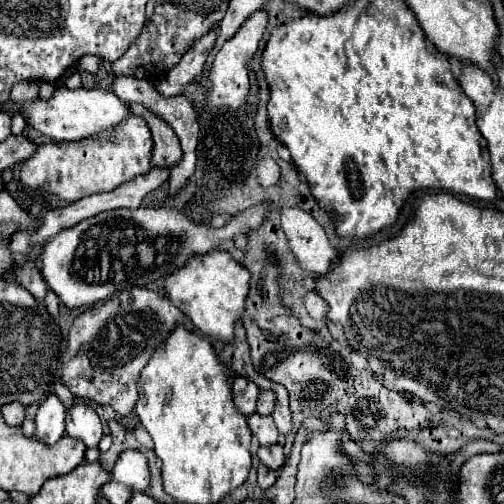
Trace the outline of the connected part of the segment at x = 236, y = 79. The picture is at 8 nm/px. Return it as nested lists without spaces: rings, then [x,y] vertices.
[[[258,9],[254,11],[242,25],[240,29],[234,33],[234,37],[230,37],[222,49],[216,53],[214,57],[214,63],[212,63],[212,69],[208,73],[208,81],[212,87],[204,87],[200,81],[192,81],[190,85],[184,87],[182,91],[182,97],[186,97],[190,101],[192,107],[196,107],[196,103],[204,109],[204,113],[210,113],[210,111],[218,111],[220,107],[228,107],[228,109],[238,109],[246,103],[246,97],[248,97],[248,91],[250,91],[250,81],[248,81],[248,65],[252,63],[252,57],[256,55],[258,51],[258,43],[264,35],[264,29],[268,25],[268,13],[264,9]]]

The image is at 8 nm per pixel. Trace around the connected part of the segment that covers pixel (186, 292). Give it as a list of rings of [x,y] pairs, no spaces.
[[[228,251],[212,253],[210,257],[194,257],[186,269],[172,273],[166,283],[166,295],[170,301],[194,323],[204,335],[222,343],[234,341],[234,325],[242,321],[246,311],[246,299],[250,293],[250,273]]]

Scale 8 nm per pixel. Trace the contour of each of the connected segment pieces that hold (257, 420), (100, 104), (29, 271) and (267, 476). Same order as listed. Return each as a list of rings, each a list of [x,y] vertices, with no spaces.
[[[254,413],[254,415],[248,417],[248,425],[250,425],[250,431],[258,439],[260,445],[274,445],[276,443],[278,429],[276,429],[274,419],[270,415],[262,417],[262,415]]]
[[[62,87],[54,91],[54,95],[48,101],[36,99],[30,105],[8,105],[6,109],[24,109],[30,117],[28,123],[54,141],[82,141],[88,137],[96,137],[100,133],[114,133],[116,127],[120,127],[120,123],[124,123],[130,117],[128,105],[122,103],[112,91],[82,87],[76,91],[68,91],[66,87]]]
[[[30,263],[18,265],[18,269],[14,271],[14,277],[18,279],[20,285],[24,285],[34,295],[34,299],[38,299],[38,301],[44,301],[46,299],[46,293],[50,289],[48,289],[46,281],[42,279],[40,271],[34,269],[34,265],[30,265]]]
[[[260,465],[260,467],[258,467],[258,487],[260,487],[260,489],[268,489],[274,481],[276,481],[276,471]]]

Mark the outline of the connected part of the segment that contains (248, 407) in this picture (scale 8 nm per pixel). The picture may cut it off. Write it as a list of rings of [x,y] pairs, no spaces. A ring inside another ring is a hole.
[[[236,375],[236,377],[232,379],[230,389],[232,389],[232,399],[234,399],[236,409],[238,409],[242,415],[246,415],[246,417],[248,417],[250,413],[254,413],[254,409],[256,409],[256,397],[258,397],[258,387],[256,387],[252,381],[248,381],[248,379]]]

